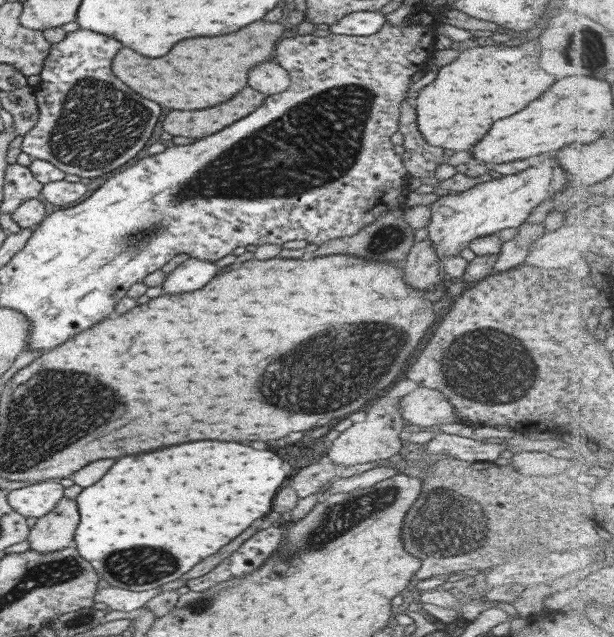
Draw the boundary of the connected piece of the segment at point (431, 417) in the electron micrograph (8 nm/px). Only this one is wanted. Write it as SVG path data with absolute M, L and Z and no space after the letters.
M415 388L399 398L398 408L407 424L418 427L463 422L455 415L447 397L435 389Z

